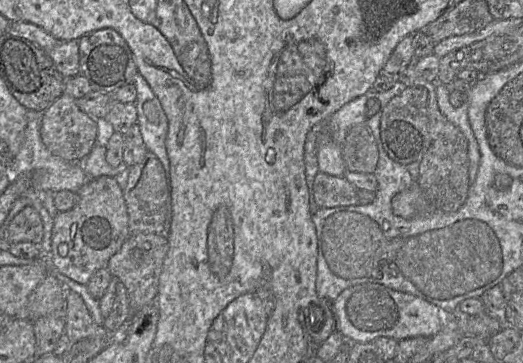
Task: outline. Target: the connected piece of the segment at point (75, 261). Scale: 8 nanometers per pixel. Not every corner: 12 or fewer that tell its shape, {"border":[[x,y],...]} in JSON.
{"border":[[91,179],[54,219],[50,263],[87,285],[131,233],[123,189]]}

